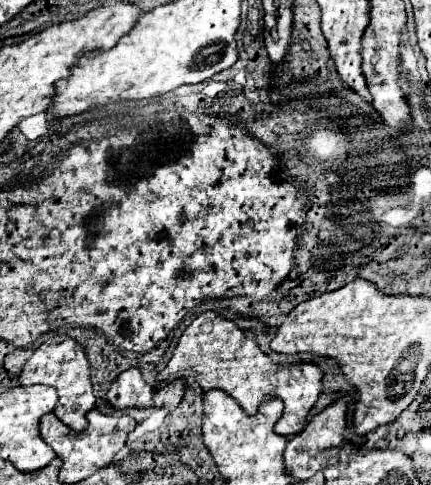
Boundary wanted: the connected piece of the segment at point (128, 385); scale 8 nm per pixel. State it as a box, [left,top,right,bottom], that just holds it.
[107,368,157,408]

